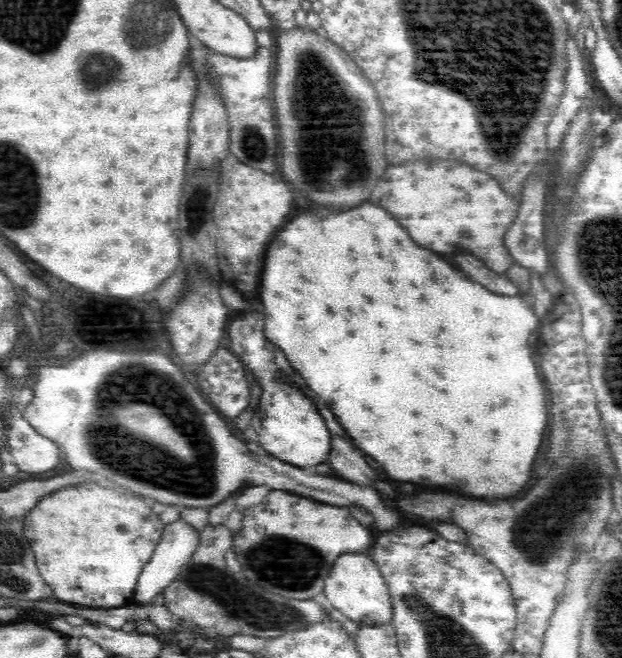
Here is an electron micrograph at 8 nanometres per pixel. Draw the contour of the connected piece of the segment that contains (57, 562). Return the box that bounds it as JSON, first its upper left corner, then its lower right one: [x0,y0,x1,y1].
[24,484,164,608]

